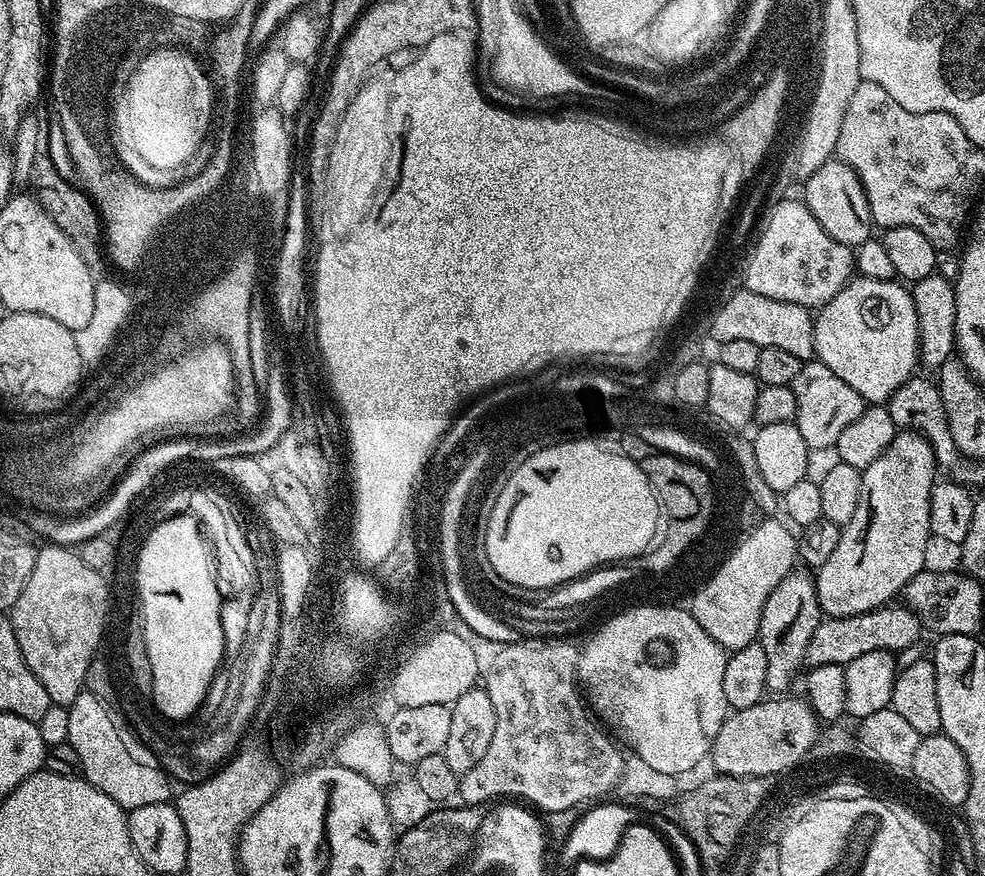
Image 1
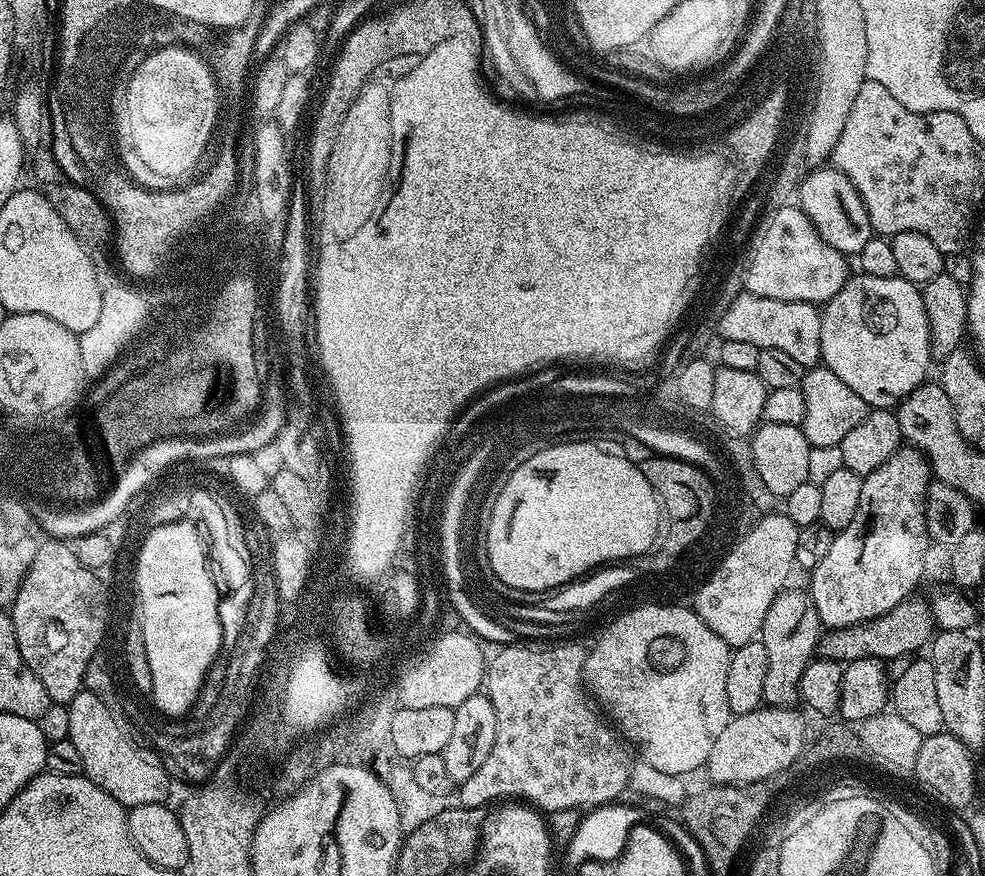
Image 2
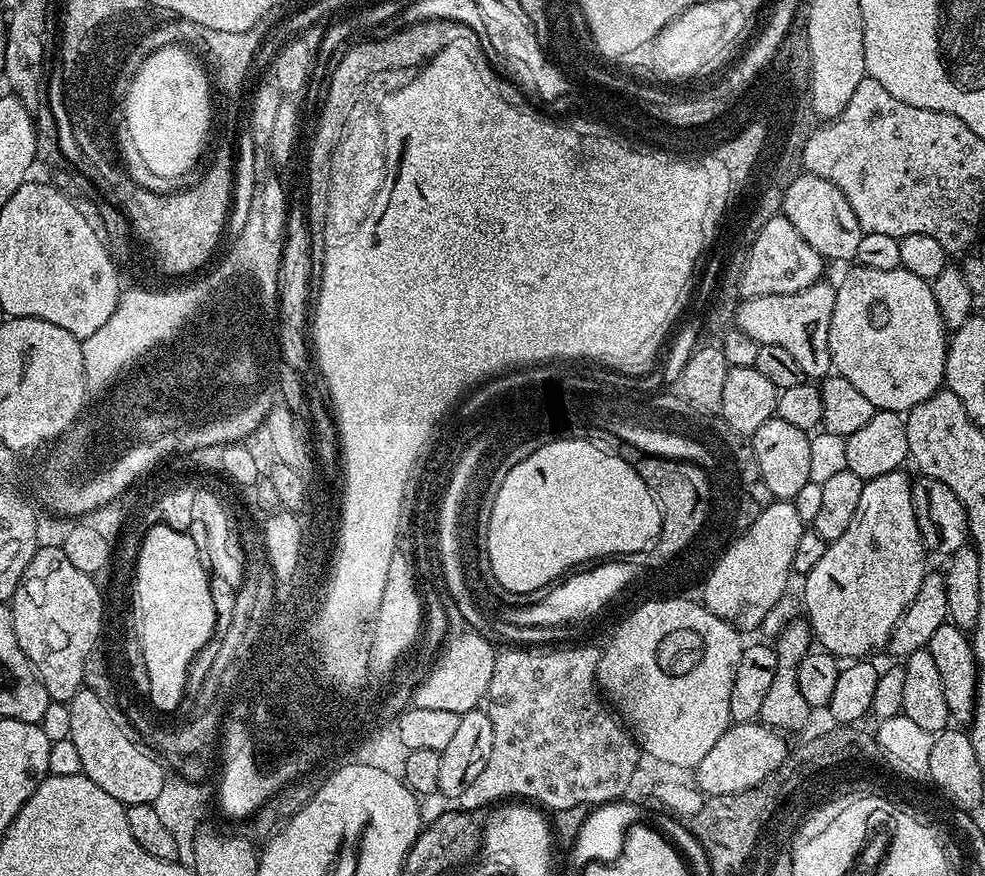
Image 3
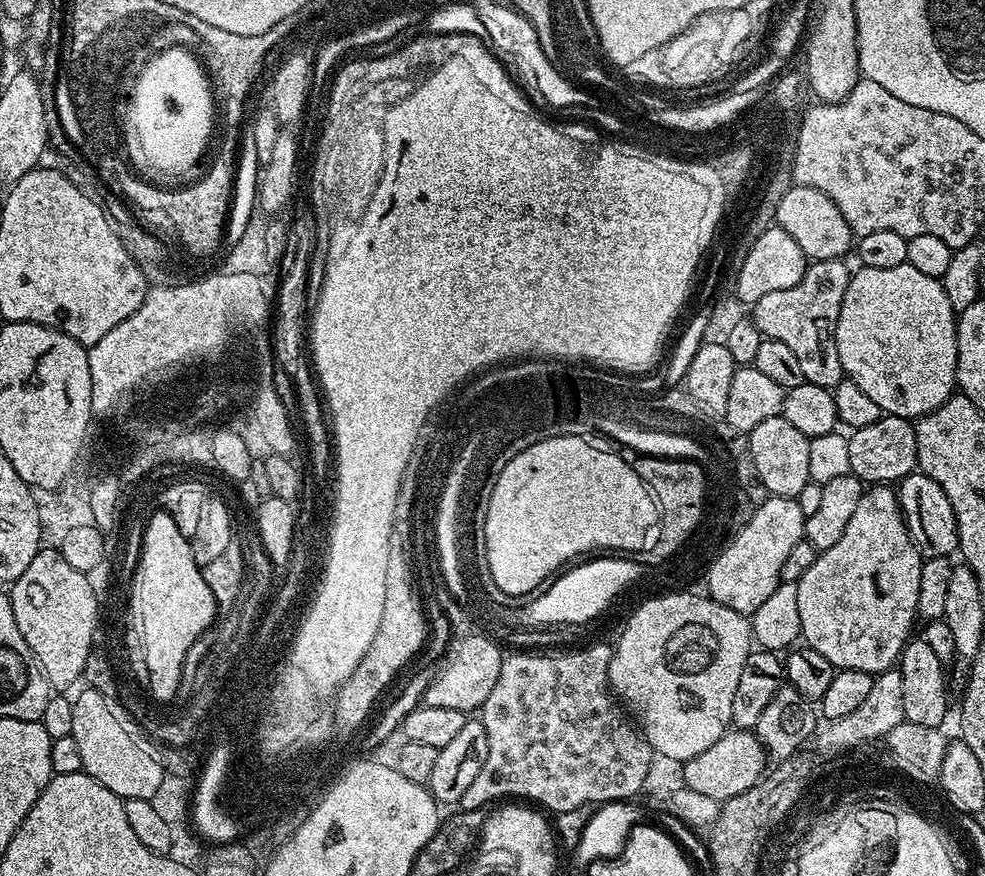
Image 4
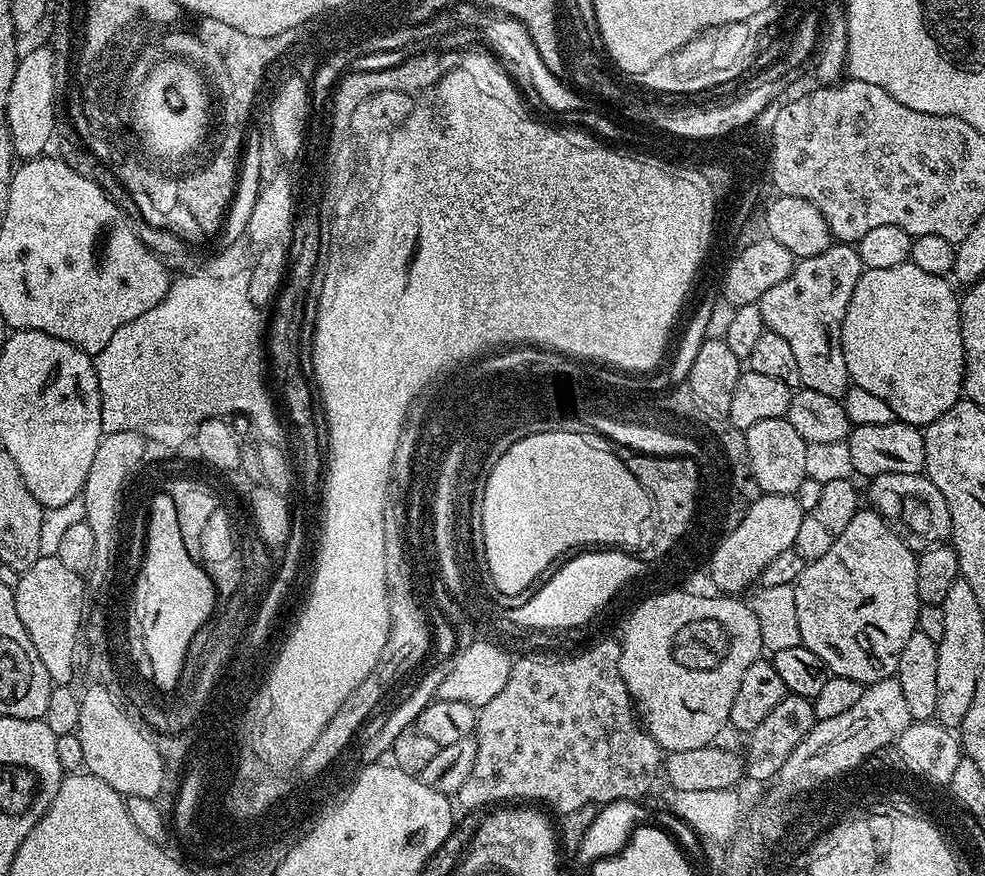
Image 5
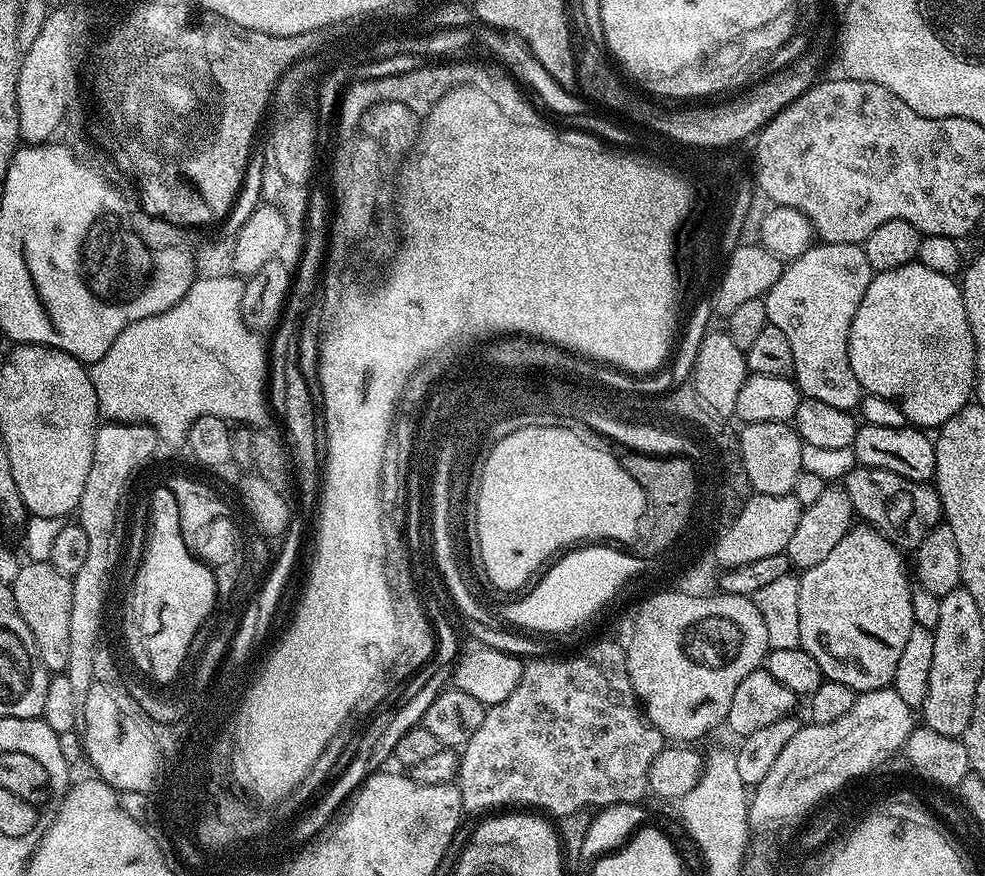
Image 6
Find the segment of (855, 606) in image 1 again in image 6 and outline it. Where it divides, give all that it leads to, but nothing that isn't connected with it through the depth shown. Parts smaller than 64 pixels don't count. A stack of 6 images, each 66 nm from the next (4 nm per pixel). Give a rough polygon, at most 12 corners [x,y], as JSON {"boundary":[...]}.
{"boundary":[[853,526],[798,576],[799,647],[858,694],[916,624],[901,549]]}

